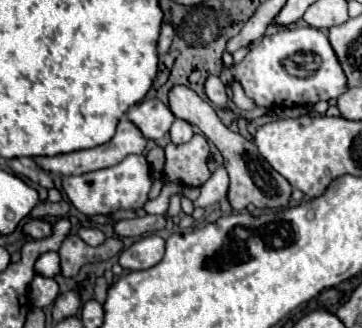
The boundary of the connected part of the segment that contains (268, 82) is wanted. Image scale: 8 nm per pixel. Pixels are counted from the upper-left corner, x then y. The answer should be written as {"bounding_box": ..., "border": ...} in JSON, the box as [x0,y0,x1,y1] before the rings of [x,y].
{"bounding_box":[221,26,345,108],"border":[[[311,26],[287,28],[273,36],[263,36],[261,42],[247,52],[239,66],[223,70],[221,80],[231,84],[233,76],[239,78],[245,94],[265,108],[305,106],[337,98],[345,92],[345,74],[341,74],[341,66],[327,36]]]}

